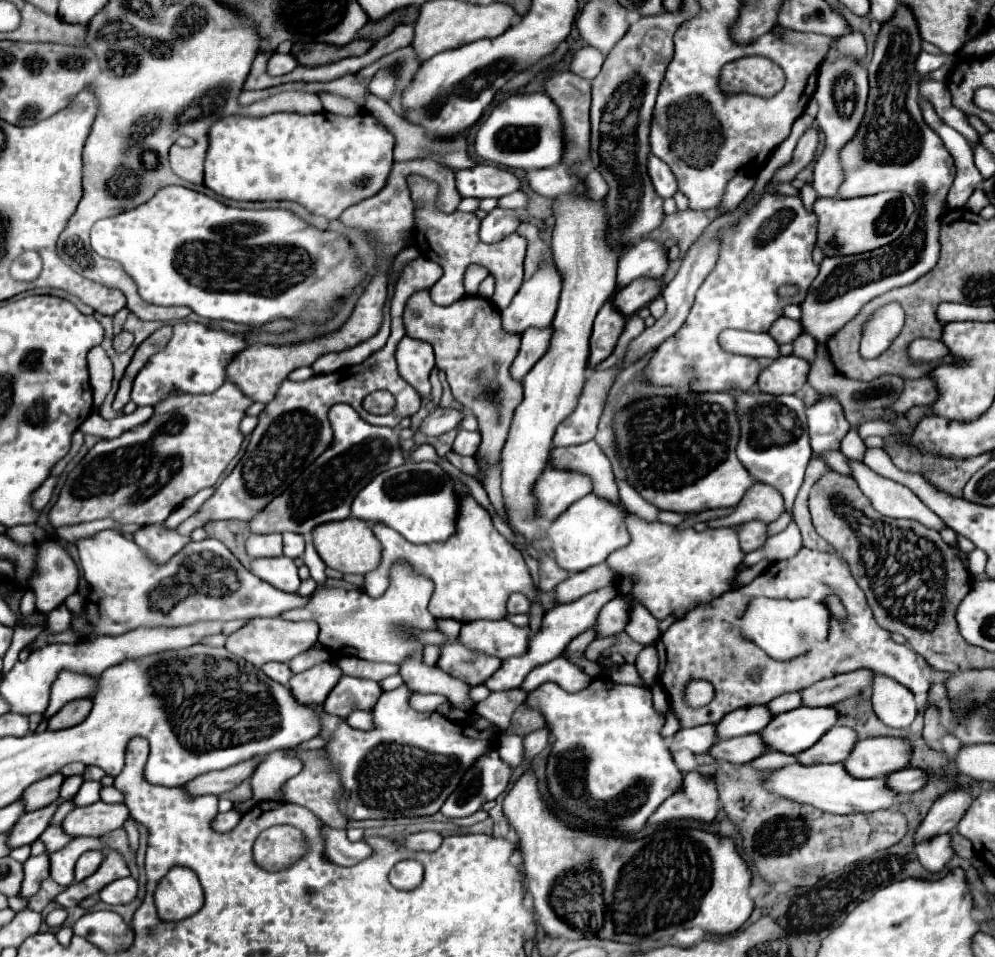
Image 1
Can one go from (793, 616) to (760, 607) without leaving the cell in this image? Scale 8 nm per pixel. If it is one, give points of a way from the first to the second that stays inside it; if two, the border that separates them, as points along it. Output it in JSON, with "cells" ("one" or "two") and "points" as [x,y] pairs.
{"cells":"one","points":[[778,613]]}

